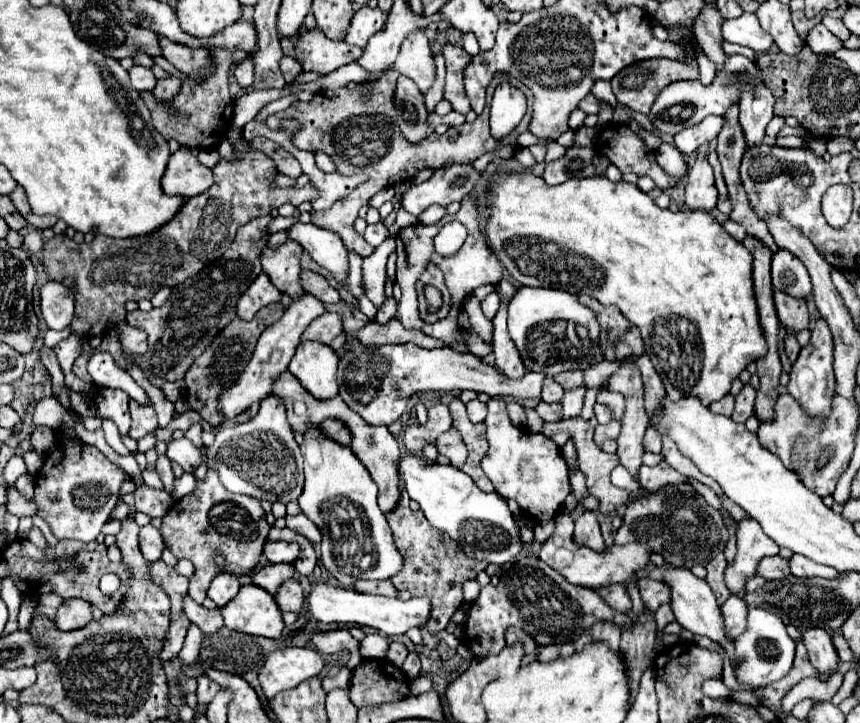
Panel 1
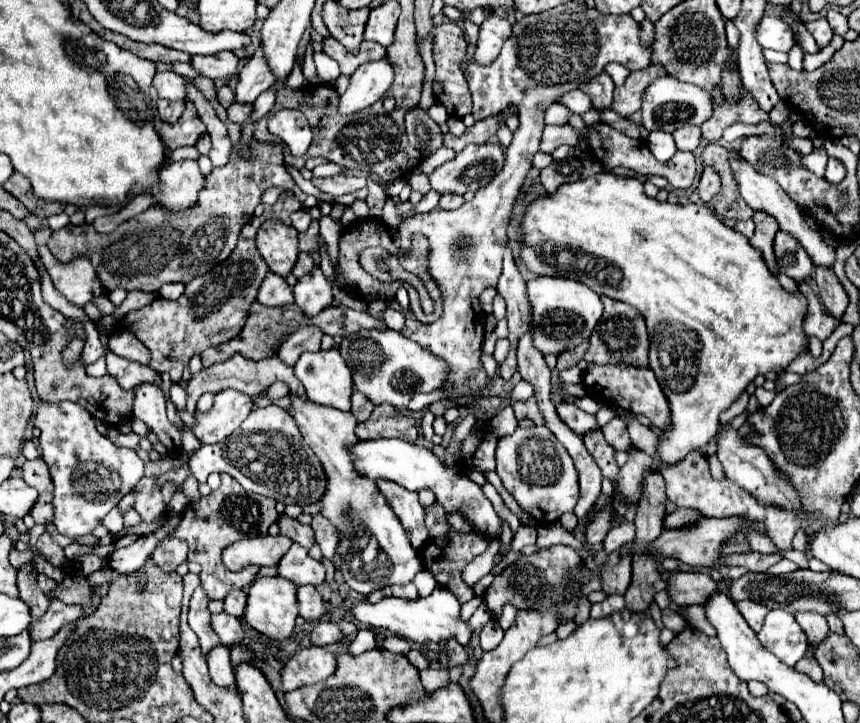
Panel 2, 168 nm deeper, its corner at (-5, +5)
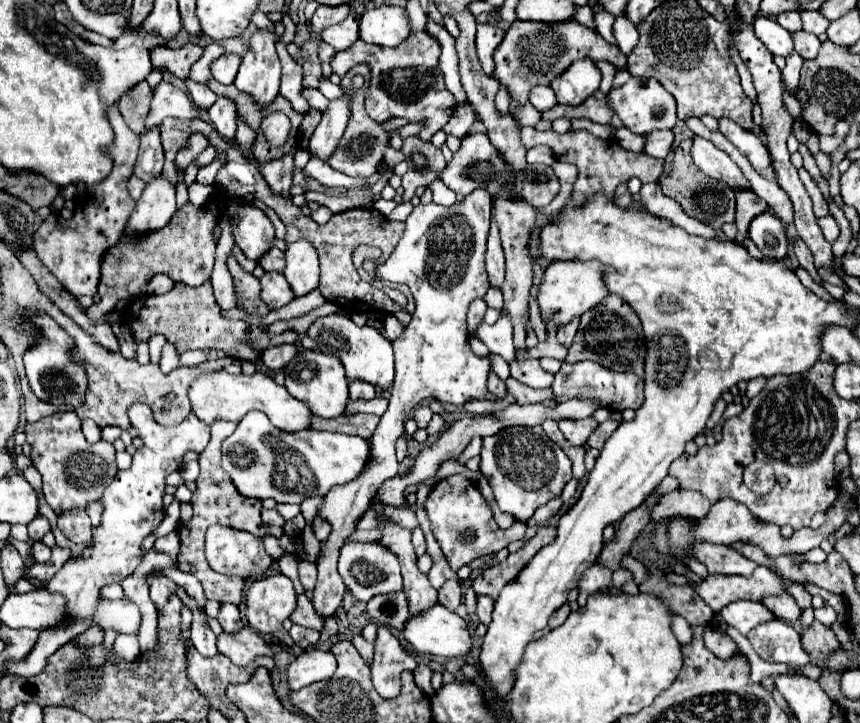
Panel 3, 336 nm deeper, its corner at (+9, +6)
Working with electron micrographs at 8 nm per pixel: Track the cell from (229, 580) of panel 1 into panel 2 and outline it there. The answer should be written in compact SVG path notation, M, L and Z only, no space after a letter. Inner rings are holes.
M230 591L224 601L224 611L240 619L244 609L246 609L246 593L244 591Z

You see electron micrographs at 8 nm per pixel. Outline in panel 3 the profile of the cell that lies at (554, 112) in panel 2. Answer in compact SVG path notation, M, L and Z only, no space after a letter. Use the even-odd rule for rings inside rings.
M526 104L524 108L520 108L520 112L516 112L516 118L520 120L522 126L536 126L540 122L542 114L532 104Z

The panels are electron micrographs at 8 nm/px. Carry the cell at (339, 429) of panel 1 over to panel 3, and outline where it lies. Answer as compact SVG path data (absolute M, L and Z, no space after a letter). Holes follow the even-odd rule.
M360 380L350 382L350 400L372 400L376 396L376 390L372 390L370 384L362 384Z

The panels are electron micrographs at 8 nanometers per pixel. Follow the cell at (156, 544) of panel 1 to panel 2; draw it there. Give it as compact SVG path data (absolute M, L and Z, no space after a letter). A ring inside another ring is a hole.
M168 537L164 539L154 555L152 555L152 561L166 573L174 573L178 569L178 565L182 565L188 557L188 545L186 541L178 539L178 537Z

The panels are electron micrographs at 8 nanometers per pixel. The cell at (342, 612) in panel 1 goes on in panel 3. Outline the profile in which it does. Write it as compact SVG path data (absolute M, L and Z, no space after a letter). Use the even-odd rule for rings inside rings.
M438 602L432 608L422 610L418 616L408 618L404 622L404 628L402 628L402 638L416 652L434 654L434 656L460 658L472 650L472 638L468 634L468 624L464 622L464 618L458 616L456 612L450 612L446 606L442 606Z

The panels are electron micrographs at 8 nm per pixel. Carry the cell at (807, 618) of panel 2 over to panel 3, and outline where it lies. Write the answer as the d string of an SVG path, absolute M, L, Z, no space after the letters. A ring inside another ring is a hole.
M768 596L768 600L764 600L764 606L770 608L770 612L780 618L780 620L798 620L802 610L796 604L796 600L792 596Z

